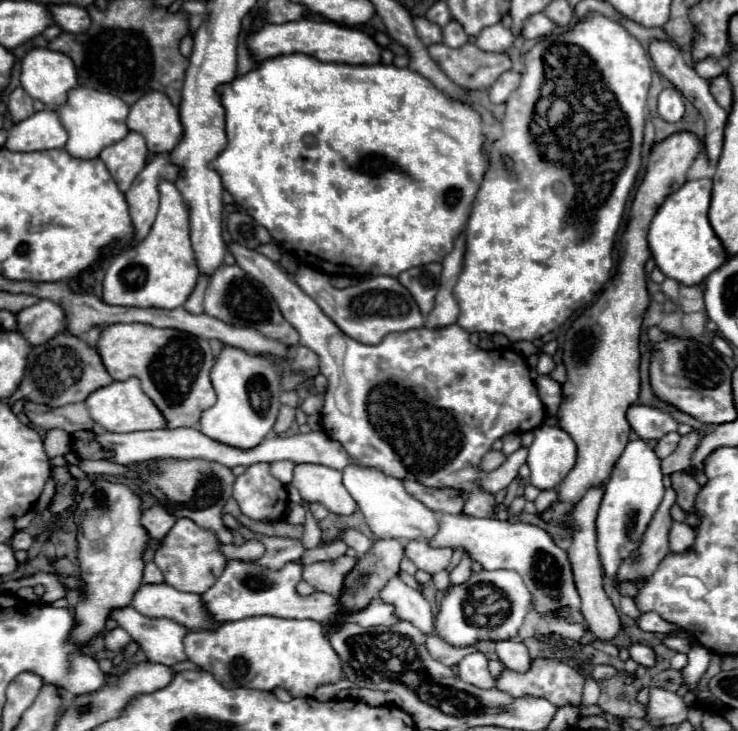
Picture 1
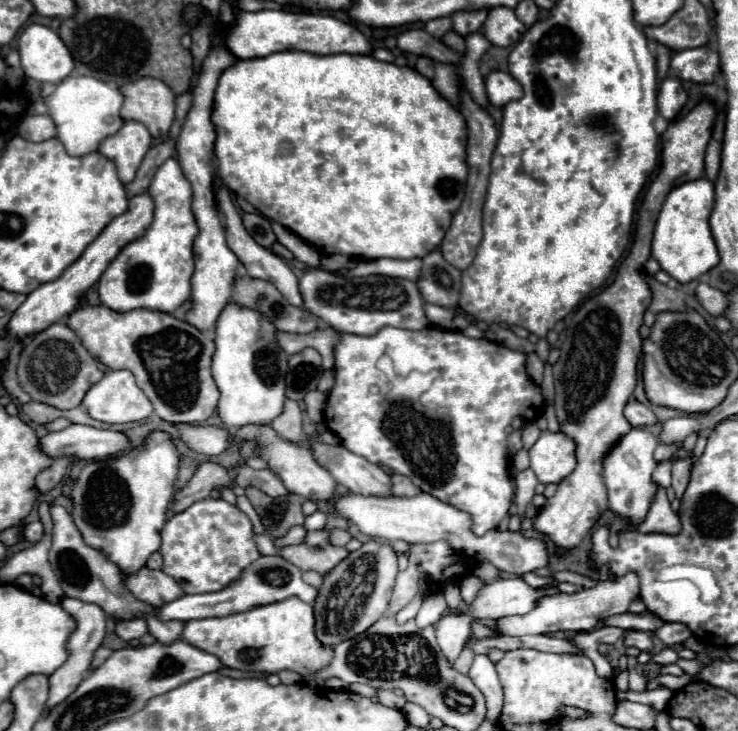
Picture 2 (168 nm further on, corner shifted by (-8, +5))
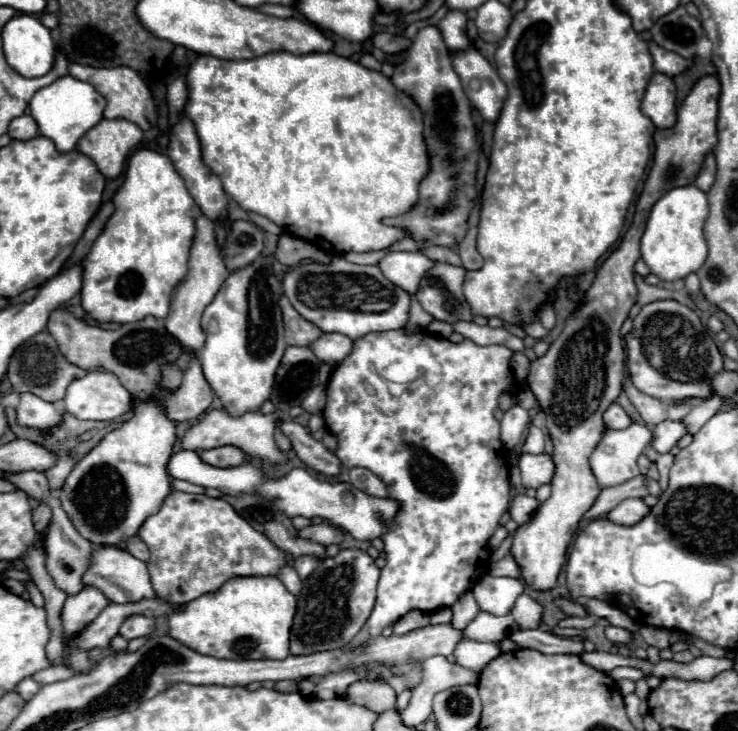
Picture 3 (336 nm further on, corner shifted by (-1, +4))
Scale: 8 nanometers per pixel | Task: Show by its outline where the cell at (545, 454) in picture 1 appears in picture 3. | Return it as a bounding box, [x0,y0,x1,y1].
[518,453,556,489]

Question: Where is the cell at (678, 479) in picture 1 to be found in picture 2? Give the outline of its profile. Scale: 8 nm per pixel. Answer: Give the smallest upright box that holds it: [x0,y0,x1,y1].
[671,458,691,498]

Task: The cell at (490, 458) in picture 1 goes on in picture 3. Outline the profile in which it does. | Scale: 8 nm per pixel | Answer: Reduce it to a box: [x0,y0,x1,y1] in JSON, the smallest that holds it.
[500,405,528,449]

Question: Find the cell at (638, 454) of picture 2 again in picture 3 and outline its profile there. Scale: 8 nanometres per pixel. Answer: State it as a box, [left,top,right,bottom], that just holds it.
[590,421,652,489]

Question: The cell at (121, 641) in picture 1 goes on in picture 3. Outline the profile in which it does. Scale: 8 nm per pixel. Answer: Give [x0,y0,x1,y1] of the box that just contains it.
[120,615,154,641]

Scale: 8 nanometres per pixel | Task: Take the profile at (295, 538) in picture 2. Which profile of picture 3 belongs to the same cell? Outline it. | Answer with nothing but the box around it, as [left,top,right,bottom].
[298,523,344,547]

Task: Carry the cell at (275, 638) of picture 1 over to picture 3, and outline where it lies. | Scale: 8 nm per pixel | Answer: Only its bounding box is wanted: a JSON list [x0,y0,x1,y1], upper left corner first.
[168,577,296,659]

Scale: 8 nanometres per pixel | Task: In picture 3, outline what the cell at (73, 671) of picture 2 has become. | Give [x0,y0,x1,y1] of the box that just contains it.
[60,585,110,659]

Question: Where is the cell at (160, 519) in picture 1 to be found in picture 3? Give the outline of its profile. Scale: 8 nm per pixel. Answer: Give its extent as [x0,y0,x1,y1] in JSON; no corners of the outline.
[200,447,246,469]

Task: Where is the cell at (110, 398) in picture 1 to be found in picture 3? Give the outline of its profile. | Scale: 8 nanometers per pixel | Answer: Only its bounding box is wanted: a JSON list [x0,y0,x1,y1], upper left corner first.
[64,371,134,421]

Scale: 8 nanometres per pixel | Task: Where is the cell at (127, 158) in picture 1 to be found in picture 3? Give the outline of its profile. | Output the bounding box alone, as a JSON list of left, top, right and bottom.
[78,119,142,179]

